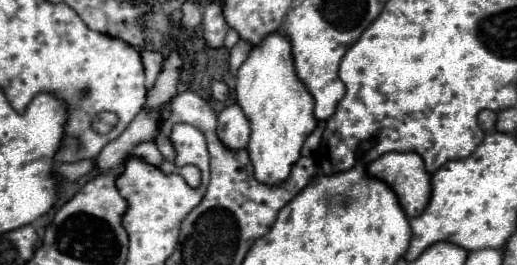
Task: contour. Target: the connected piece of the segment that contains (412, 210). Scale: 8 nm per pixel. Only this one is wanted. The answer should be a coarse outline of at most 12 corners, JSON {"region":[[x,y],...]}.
{"region":[[386,153],[366,165],[388,183],[408,217],[424,211],[430,175],[414,153]]}

